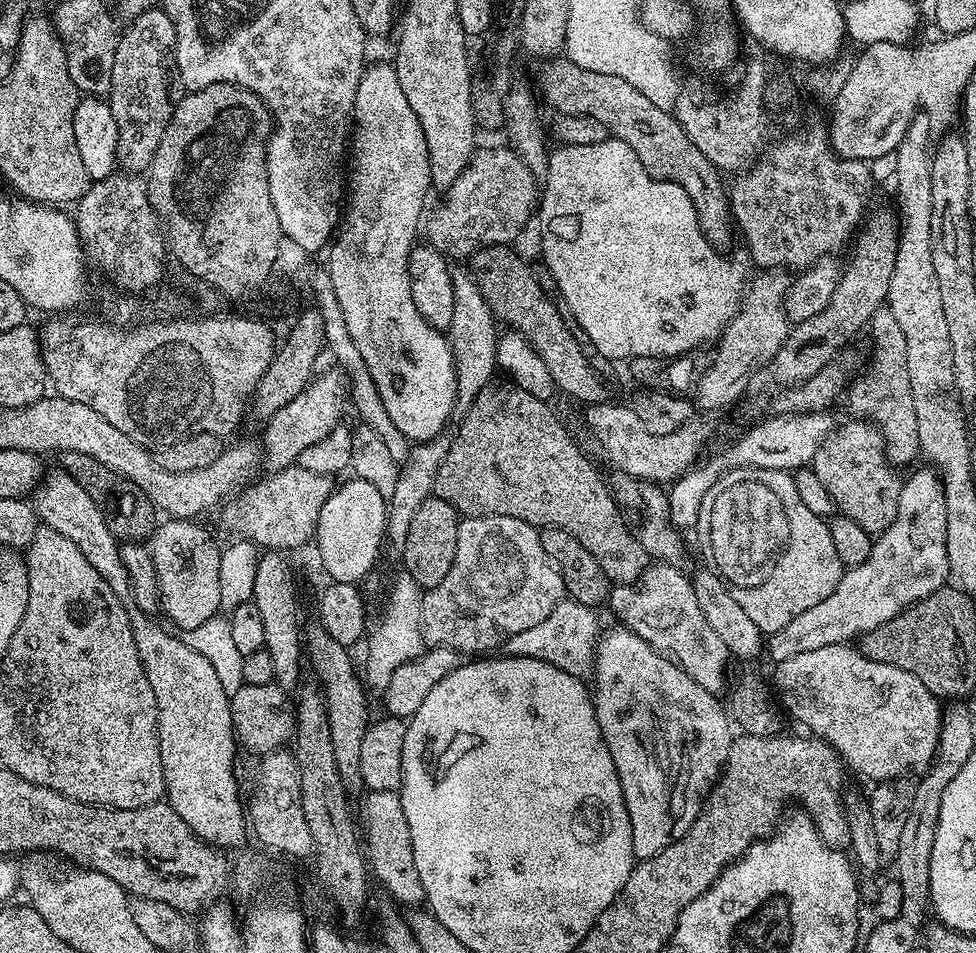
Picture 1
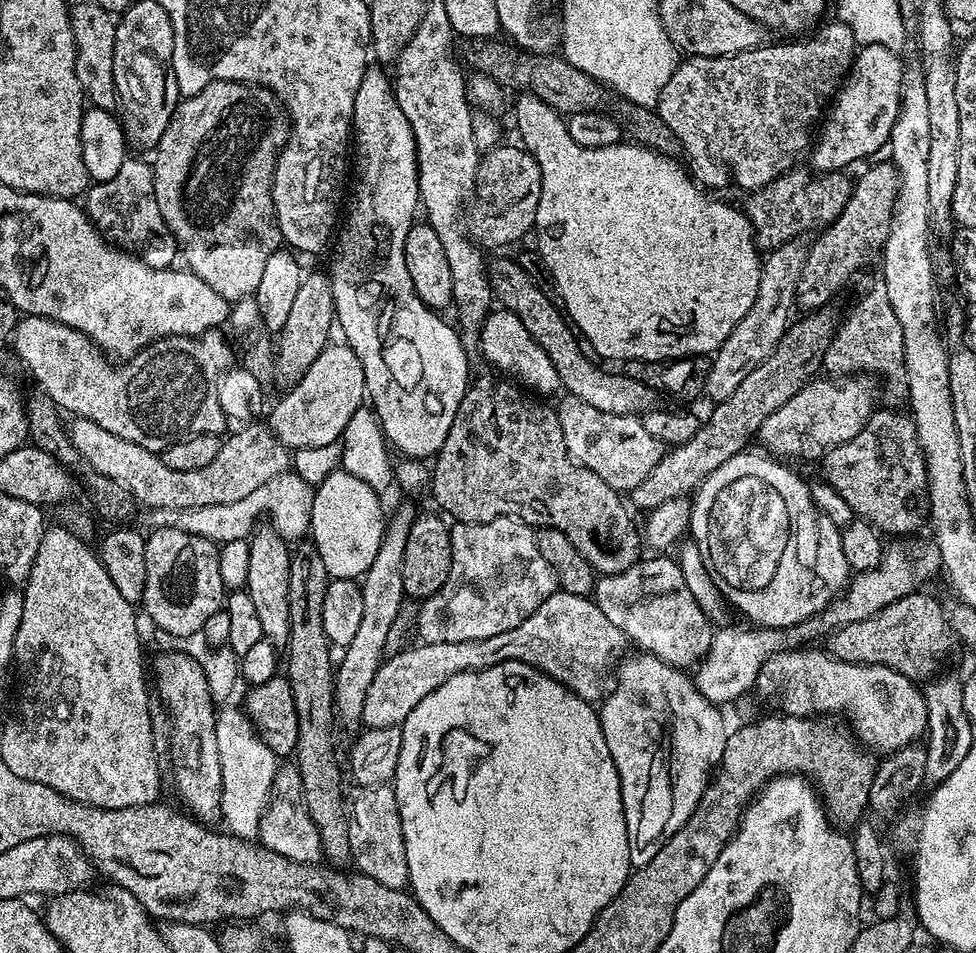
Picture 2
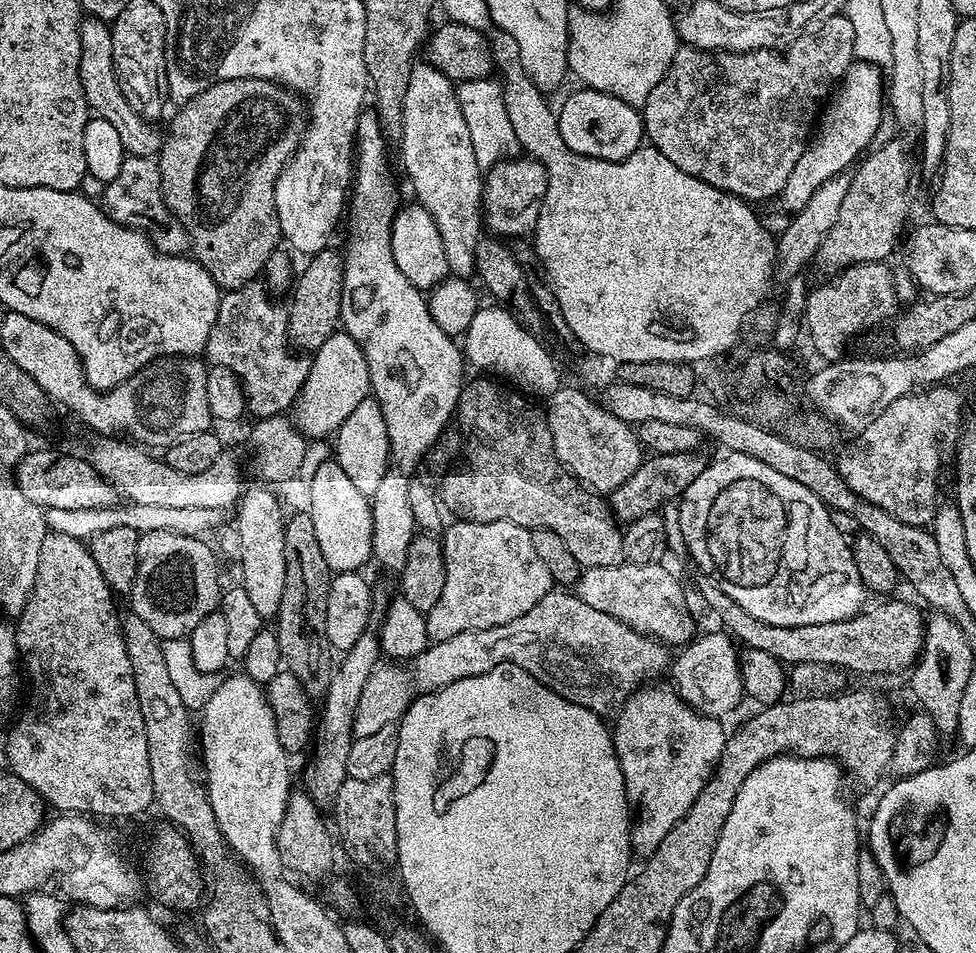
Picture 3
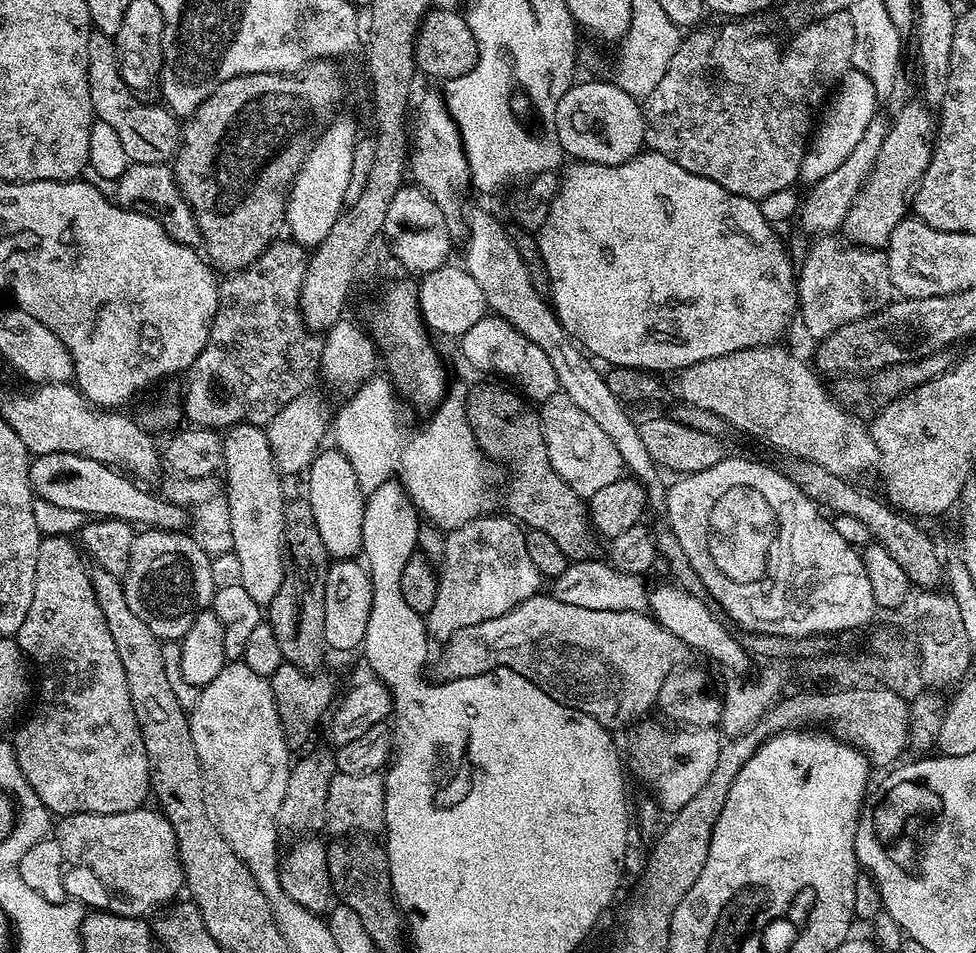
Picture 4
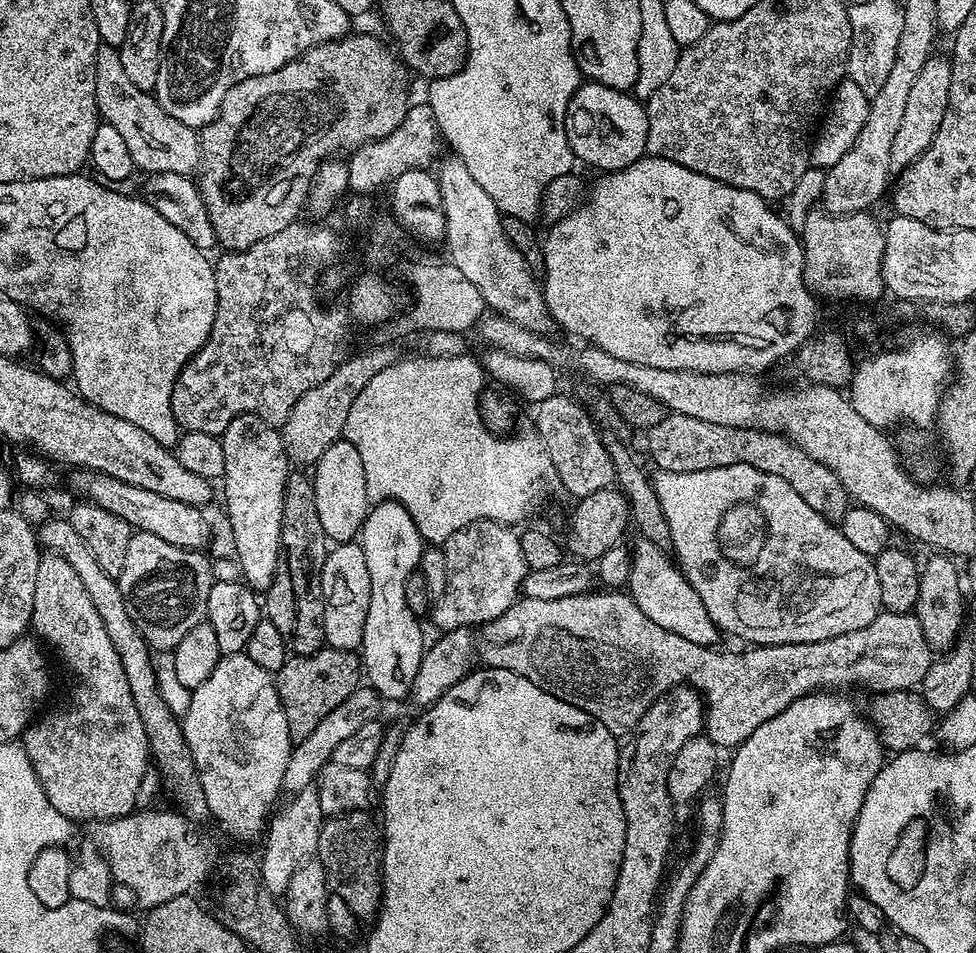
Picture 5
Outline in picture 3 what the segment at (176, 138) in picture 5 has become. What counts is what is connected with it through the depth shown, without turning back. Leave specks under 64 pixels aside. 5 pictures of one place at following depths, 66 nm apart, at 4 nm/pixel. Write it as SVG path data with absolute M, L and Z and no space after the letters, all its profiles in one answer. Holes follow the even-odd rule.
M88 16L81 23L80 37L82 38L82 58L80 59L80 77L84 93L88 99L88 107L95 115L102 117L118 135L122 137L122 146L130 156L159 157L160 148L164 145L164 136L156 129L157 125L151 120L145 120L126 102L126 94L116 77L114 66L114 42L111 27L96 16Z

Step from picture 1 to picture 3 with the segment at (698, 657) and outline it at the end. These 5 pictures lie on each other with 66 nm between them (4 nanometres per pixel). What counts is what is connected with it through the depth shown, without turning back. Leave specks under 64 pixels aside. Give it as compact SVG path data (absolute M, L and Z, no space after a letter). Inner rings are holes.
M625 562L618 566L583 569L574 585L574 592L594 610L610 614L624 625L653 636L666 646L680 648L692 642L696 630L686 606L684 590L679 580L665 566L662 562Z

